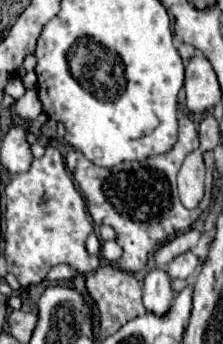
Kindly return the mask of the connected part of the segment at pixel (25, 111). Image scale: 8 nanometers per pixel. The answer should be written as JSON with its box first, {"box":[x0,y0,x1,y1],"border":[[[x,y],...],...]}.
{"box":[16,89,42,121],"border":[[[28,89],[24,93],[24,97],[20,97],[16,101],[16,111],[18,111],[20,117],[30,119],[30,121],[36,119],[42,113],[42,103],[40,103],[40,99],[36,95],[36,89]]]}

